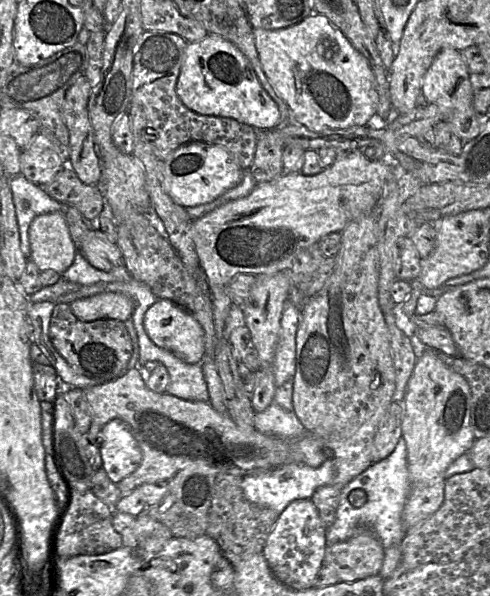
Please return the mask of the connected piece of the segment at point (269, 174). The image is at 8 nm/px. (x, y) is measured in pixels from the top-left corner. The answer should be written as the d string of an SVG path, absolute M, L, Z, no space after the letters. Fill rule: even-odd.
M263 130L259 135L250 173L258 184L270 182L283 174L284 147L279 144L273 135L266 135L272 130Z

